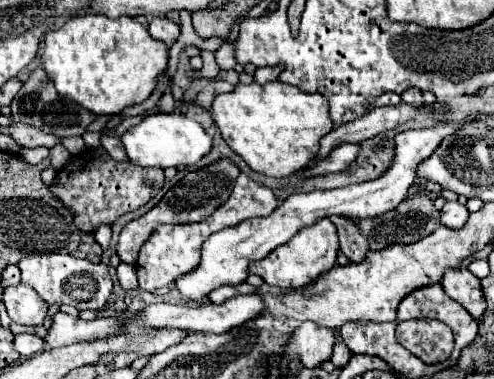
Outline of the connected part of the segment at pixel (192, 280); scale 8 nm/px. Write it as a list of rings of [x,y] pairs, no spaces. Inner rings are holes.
[[[440,112],[440,114],[436,114],[434,126],[430,126],[430,128],[414,128],[414,130],[396,134],[392,164],[376,180],[350,184],[346,188],[336,188],[336,190],[314,190],[314,192],[306,192],[306,194],[296,192],[296,194],[290,194],[270,216],[244,220],[232,228],[224,228],[220,232],[210,234],[210,238],[206,238],[206,242],[202,244],[202,258],[200,258],[198,268],[180,276],[174,282],[174,288],[178,290],[178,294],[184,302],[192,302],[192,304],[204,302],[214,288],[238,286],[238,284],[246,282],[246,278],[250,274],[250,270],[248,270],[250,262],[264,258],[266,252],[272,252],[280,244],[286,244],[302,228],[312,226],[322,218],[344,216],[344,218],[352,218],[352,220],[366,220],[366,218],[376,218],[376,216],[396,208],[406,198],[410,184],[416,180],[416,166],[422,160],[426,160],[448,134],[458,132],[464,124],[470,124],[472,120],[476,120],[476,118],[446,120],[446,112]]]

